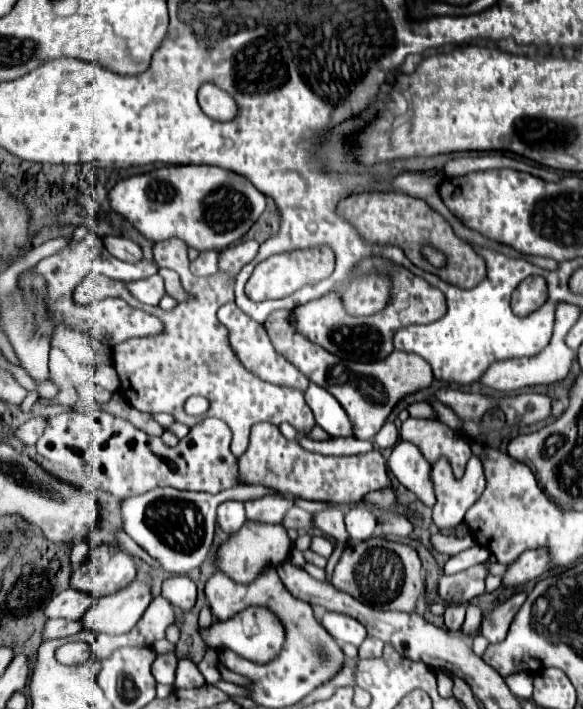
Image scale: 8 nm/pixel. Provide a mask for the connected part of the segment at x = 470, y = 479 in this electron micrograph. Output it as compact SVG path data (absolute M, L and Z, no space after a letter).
M442 456L432 464L430 470L430 480L434 484L434 494L436 494L436 506L432 508L432 518L436 526L458 526L464 520L464 514L468 508L478 500L482 490L486 487L486 478L480 458L472 456L466 464L466 474L462 480L454 480L452 476L452 466L450 462Z

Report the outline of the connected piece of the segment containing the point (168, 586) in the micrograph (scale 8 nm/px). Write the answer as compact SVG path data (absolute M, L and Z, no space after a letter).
M172 576L162 584L162 596L176 608L190 610L196 602L196 584L188 576Z

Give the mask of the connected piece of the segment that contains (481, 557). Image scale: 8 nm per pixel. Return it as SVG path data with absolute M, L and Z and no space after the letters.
M474 546L474 548L468 548L456 556L452 556L446 564L444 564L444 574L456 574L456 572L462 572L474 564L482 564L490 558L490 552L482 546Z

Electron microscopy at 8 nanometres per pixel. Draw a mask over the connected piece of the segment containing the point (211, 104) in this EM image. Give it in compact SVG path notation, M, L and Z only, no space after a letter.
M206 82L198 90L198 104L204 110L204 114L208 114L210 118L220 120L220 122L228 122L238 116L236 100L230 98L230 94L226 90L220 90L218 86L214 86L210 82Z

